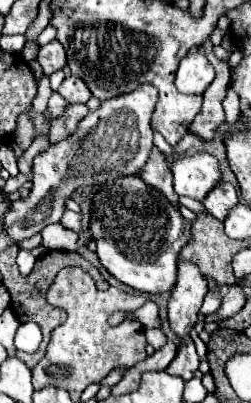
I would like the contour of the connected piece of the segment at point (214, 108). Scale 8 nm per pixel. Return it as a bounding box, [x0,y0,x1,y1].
[190,59,230,141]

